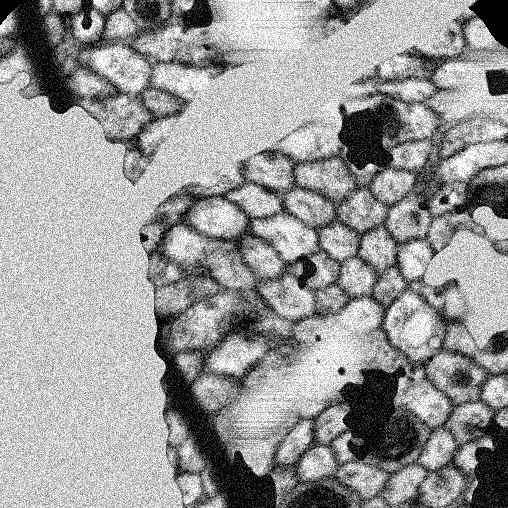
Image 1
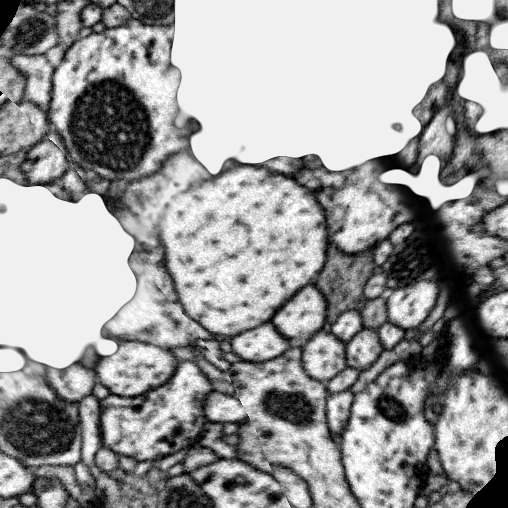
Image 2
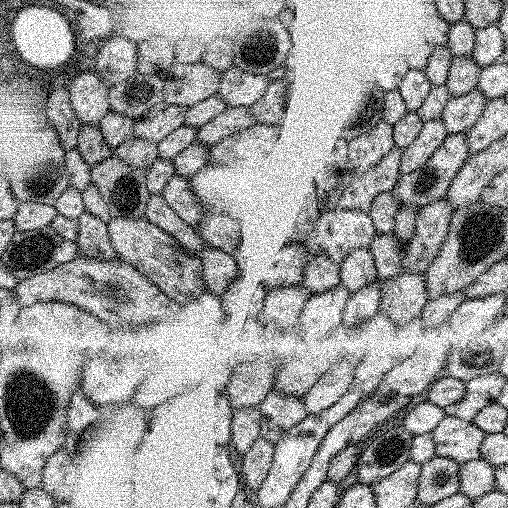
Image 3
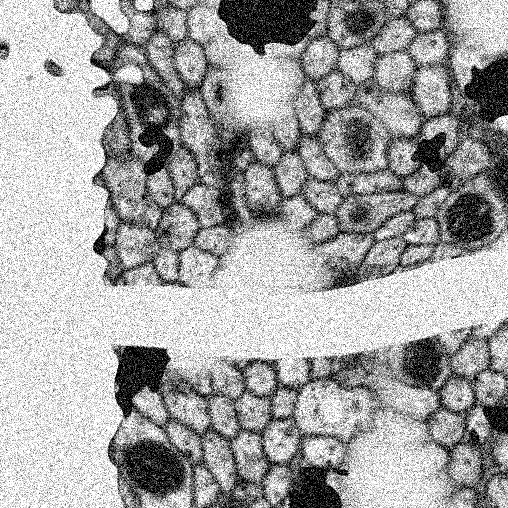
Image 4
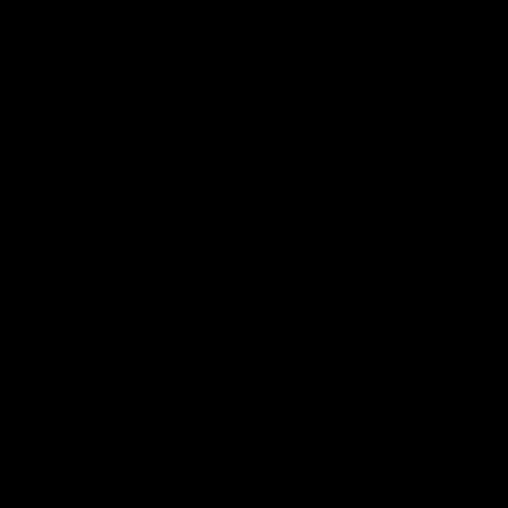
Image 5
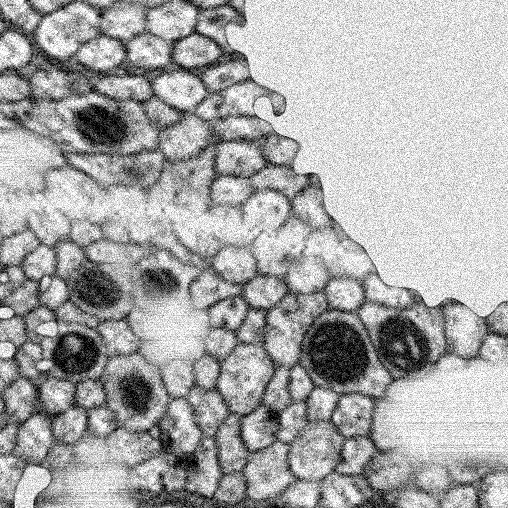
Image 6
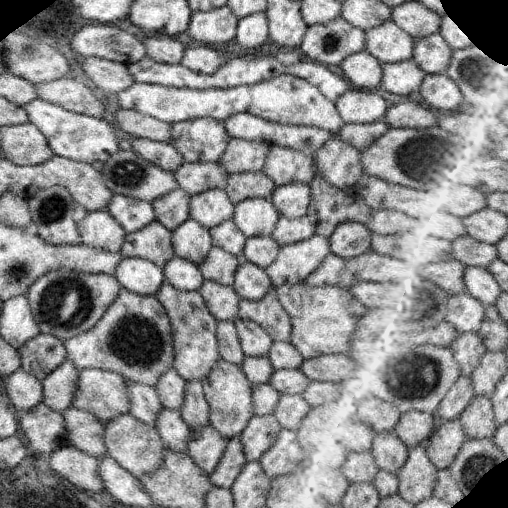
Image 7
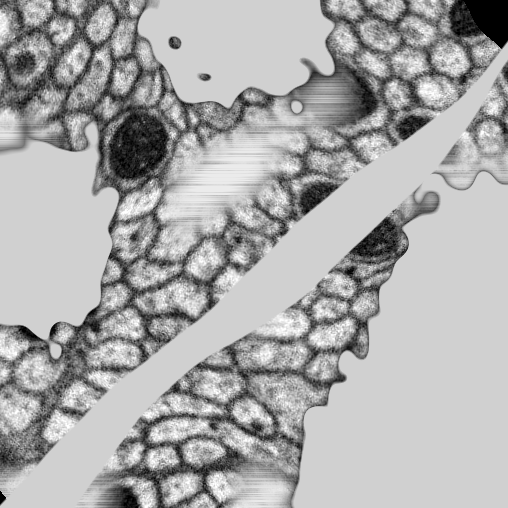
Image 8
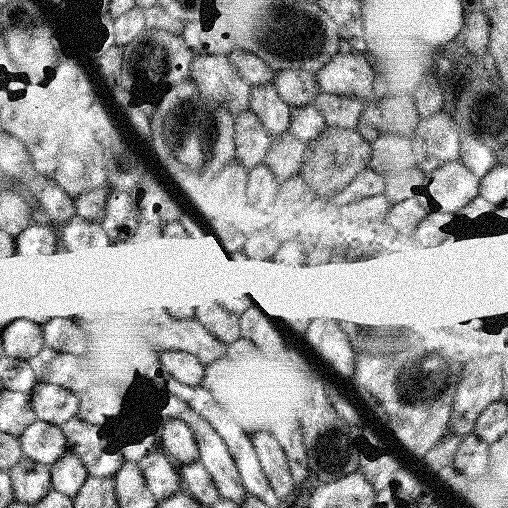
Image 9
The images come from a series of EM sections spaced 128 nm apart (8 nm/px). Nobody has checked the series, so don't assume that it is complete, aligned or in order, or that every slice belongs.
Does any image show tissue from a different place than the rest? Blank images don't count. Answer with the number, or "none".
2

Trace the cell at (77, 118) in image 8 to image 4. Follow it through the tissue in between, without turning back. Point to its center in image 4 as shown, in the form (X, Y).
(445, 427)

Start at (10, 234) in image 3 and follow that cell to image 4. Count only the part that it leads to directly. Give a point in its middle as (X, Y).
(473, 356)

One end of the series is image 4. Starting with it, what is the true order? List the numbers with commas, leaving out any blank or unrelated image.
4, 1, 3, 7, 6, 9, 8

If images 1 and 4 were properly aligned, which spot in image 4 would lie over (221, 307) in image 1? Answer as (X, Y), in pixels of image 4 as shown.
(256, 207)

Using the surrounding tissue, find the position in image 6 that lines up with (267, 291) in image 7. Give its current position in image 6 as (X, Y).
(220, 266)

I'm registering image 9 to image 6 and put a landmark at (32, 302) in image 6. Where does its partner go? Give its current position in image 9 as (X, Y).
(128, 2)

